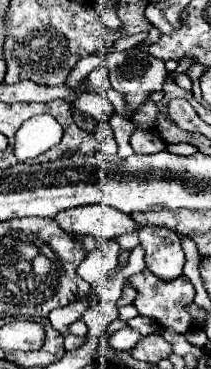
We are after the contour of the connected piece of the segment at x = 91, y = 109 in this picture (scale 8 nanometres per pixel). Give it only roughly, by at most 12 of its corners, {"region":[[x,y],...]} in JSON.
{"region":[[78,95],[74,101],[82,113],[98,123],[110,121],[114,107],[108,97]]}

